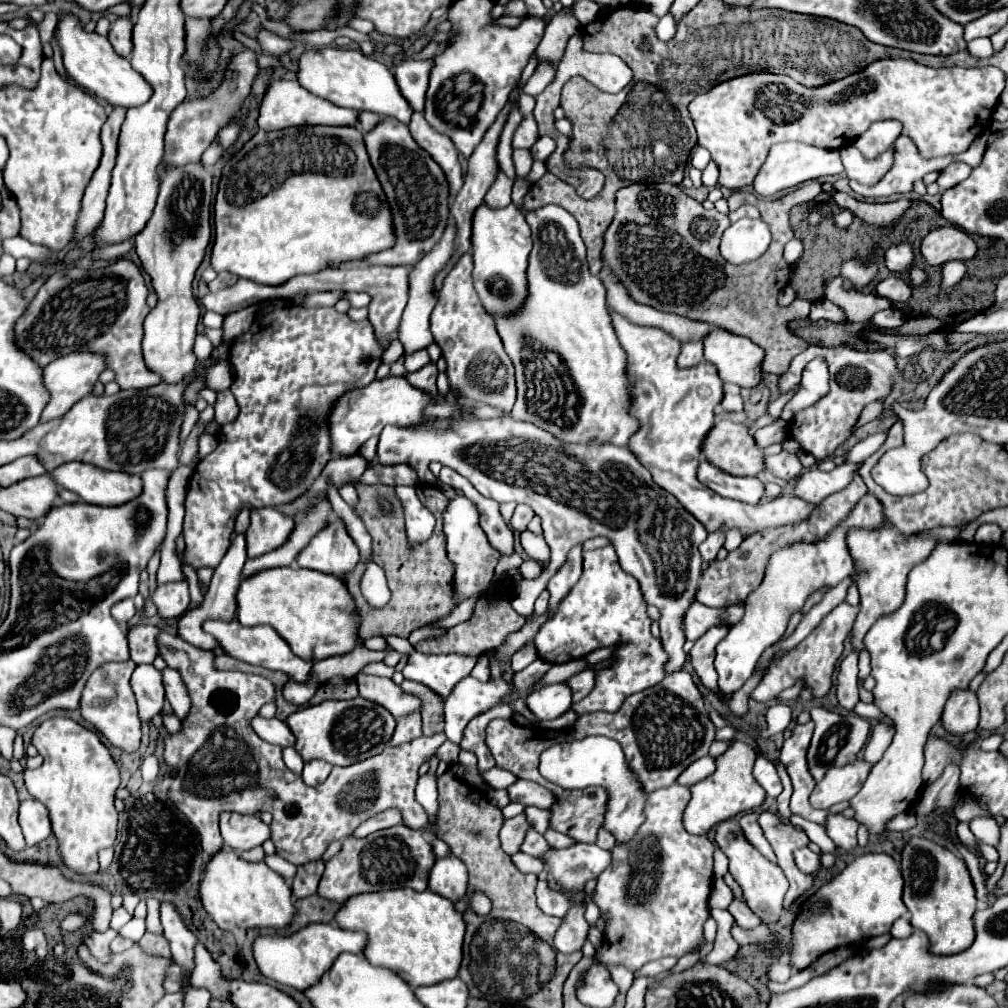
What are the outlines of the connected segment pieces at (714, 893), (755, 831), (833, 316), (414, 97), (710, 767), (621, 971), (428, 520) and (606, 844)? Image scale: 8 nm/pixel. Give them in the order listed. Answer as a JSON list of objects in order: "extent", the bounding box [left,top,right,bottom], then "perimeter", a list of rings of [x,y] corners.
[{"extent":[708,879,734,909],"perimeter":[[[714,879],[712,891],[710,891],[710,897],[708,897],[710,907],[722,907],[722,909],[726,909],[732,903],[732,899],[734,899],[732,897],[732,891],[724,883],[724,879]]]},{"extent":[740,809,776,863],"perimeter":[[[760,809],[742,815],[742,817],[740,817],[742,831],[744,831],[746,839],[748,839],[764,857],[768,857],[772,863],[776,863],[776,859],[774,859],[774,849],[770,847],[770,843],[768,843],[766,837],[762,835],[762,827],[758,825],[758,815],[760,815]]]},{"extent":[810,299,842,321],"perimeter":[[[820,299],[818,303],[812,303],[810,321],[818,321],[818,319],[830,319],[830,321],[842,321],[842,309],[838,309],[834,303],[830,303],[828,299]]]},{"extent":[394,57,434,109],"perimeter":[[[434,57],[424,59],[424,61],[402,61],[394,75],[398,79],[398,87],[402,95],[410,101],[412,109],[424,109],[424,95],[430,79],[430,71],[434,67]]]},{"extent":[678,757,716,787],"perimeter":[[[702,757],[698,761],[694,761],[692,765],[688,765],[680,777],[678,777],[678,785],[686,785],[686,787],[692,787],[694,783],[710,777],[712,773],[716,771],[716,763],[712,757]]]},{"extent":[608,967,634,993],"perimeter":[[[608,967],[608,971],[610,971],[614,983],[620,987],[620,993],[626,993],[634,981],[634,975],[626,967],[614,967],[614,969]]]},{"extent":[396,487,432,543],"perimeter":[[[396,487],[396,493],[404,507],[408,539],[412,543],[428,539],[432,535],[432,513],[418,499],[416,487]]]},{"extent":[596,825,616,851],"perimeter":[[[602,825],[598,831],[598,841],[596,841],[596,845],[600,845],[602,849],[608,849],[608,851],[616,845],[614,835],[610,835],[610,831],[606,831],[606,827],[604,827],[604,825]]]}]

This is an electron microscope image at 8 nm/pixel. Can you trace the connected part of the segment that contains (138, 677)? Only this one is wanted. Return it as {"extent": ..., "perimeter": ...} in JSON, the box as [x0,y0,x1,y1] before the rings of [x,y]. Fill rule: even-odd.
{"extent":[130,665,164,721],"perimeter":[[[136,665],[130,685],[136,693],[138,713],[142,721],[150,721],[162,711],[164,705],[164,687],[162,675],[154,665]]]}

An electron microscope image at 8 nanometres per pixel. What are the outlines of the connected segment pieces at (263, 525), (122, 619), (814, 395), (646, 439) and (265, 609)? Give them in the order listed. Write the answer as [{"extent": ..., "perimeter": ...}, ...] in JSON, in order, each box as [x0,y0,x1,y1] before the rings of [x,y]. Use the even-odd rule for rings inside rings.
[{"extent":[246,507,294,557],"perimeter":[[[274,507],[250,509],[250,527],[246,531],[248,557],[260,557],[286,543],[294,529],[294,519]]]},{"extent":[112,599,136,625],"perimeter":[[[124,599],[122,603],[116,603],[112,607],[112,617],[120,625],[126,625],[130,621],[130,617],[134,617],[134,613],[136,613],[136,607],[134,607],[134,601],[132,599]]]},{"extent":[780,357,828,423],"perimeter":[[[816,357],[806,365],[802,373],[802,389],[792,397],[792,401],[784,405],[780,419],[790,423],[798,411],[820,401],[828,389],[828,365],[822,357]]]},{"extent":[612,313,816,537],"perimeter":[[[612,313],[612,323],[616,327],[616,335],[620,339],[622,349],[628,355],[628,375],[634,383],[632,389],[632,407],[630,413],[640,421],[640,429],[638,433],[630,439],[630,449],[638,455],[640,463],[644,467],[648,467],[652,471],[654,481],[666,489],[668,493],[672,493],[704,527],[708,533],[712,531],[730,531],[730,529],[740,529],[740,533],[744,533],[746,537],[764,531],[764,529],[772,529],[772,527],[784,527],[790,523],[800,523],[806,521],[810,517],[810,511],[816,509],[814,503],[808,503],[796,495],[780,495],[772,501],[760,503],[760,505],[746,505],[734,499],[726,499],[720,497],[718,493],[714,493],[712,489],[708,489],[706,485],[702,485],[696,477],[698,473],[698,463],[700,463],[700,451],[702,451],[702,443],[706,439],[706,433],[714,427],[714,409],[716,405],[722,401],[724,397],[724,389],[722,389],[722,379],[718,377],[718,371],[712,363],[702,361],[700,367],[686,367],[680,369],[676,365],[676,359],[680,355],[680,341],[670,337],[668,333],[664,333],[662,329],[654,329],[654,327],[640,327],[630,323],[626,317]]]},{"extent":[236,567,360,659],"perimeter":[[[302,567],[260,571],[240,583],[236,617],[242,625],[270,625],[302,659],[346,655],[358,645],[360,615],[342,579]]]}]

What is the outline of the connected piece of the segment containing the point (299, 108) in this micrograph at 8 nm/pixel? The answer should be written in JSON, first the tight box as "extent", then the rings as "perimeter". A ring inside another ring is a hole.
{"extent":[258,81,360,131],"perimeter":[[[272,81],[262,105],[260,105],[260,117],[258,125],[264,131],[276,131],[276,129],[286,129],[286,127],[304,127],[304,125],[332,125],[332,127],[356,127],[358,125],[358,115],[360,111],[348,109],[348,107],[338,107],[326,99],[320,99],[306,91],[298,81]]]}

